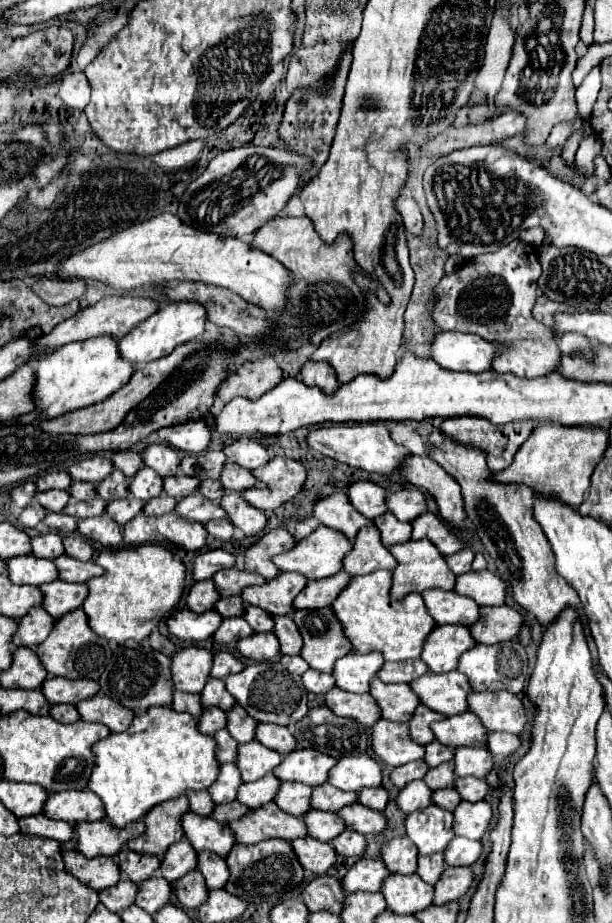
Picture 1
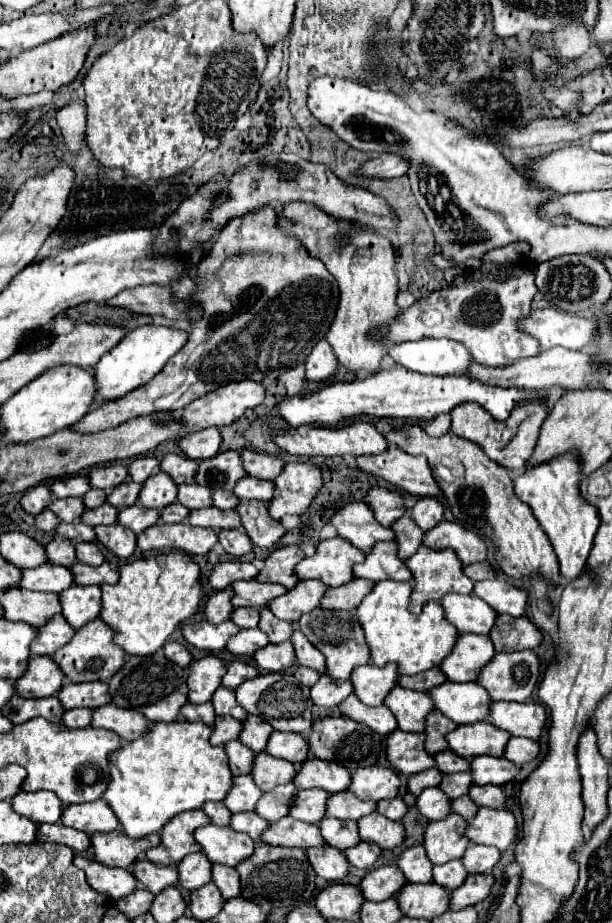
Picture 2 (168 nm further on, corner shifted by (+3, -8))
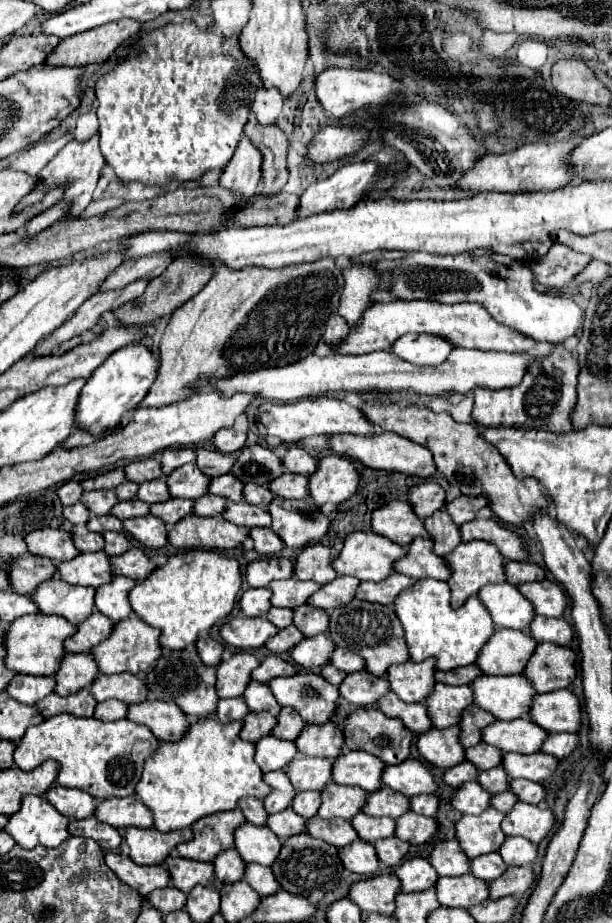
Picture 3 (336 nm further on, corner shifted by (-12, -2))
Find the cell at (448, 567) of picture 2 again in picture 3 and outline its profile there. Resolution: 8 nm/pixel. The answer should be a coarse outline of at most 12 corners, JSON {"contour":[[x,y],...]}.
{"contour":[[462,542],[442,556],[452,608],[486,584],[506,582],[494,544]]}

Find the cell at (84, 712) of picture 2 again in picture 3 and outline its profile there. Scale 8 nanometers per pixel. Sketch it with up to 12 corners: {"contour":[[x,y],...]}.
{"contour":[[104,700],[96,704],[94,718],[124,718],[124,702]]}

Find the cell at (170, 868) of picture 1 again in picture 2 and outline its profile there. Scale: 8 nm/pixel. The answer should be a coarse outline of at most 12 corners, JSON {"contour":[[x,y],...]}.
{"contour":[[201,852],[185,856],[179,884],[197,890],[211,882],[213,864]]}

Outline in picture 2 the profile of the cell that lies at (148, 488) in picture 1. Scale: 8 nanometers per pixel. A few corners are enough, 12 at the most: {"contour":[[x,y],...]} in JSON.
{"contour":[[167,472],[151,476],[141,490],[145,508],[163,510],[177,500]]}

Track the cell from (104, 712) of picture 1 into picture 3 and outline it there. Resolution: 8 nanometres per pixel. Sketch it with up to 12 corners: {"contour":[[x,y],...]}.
{"contour":[[172,702],[130,704],[126,718],[162,742],[180,740],[186,716]]}

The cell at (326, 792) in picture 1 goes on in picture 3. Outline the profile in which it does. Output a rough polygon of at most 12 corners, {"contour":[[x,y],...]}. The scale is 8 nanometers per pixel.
{"contour":[[386,786],[368,794],[364,814],[398,818],[408,798]]}

